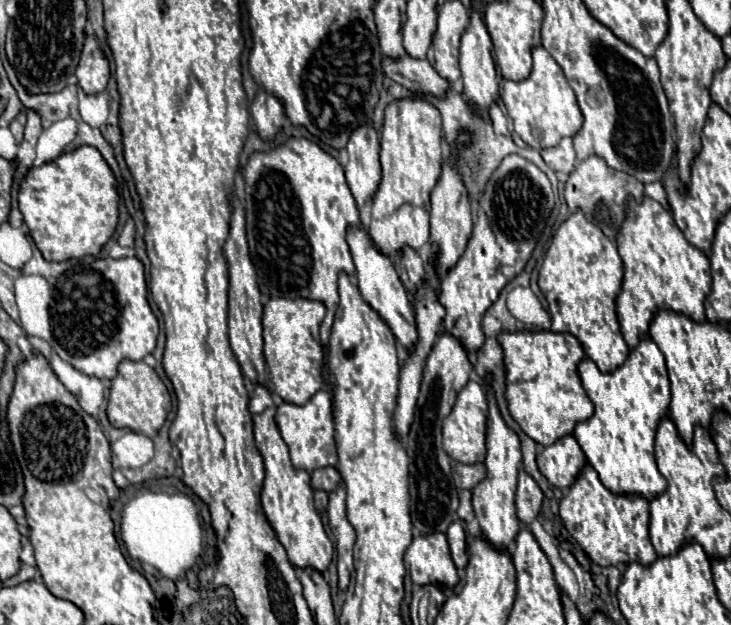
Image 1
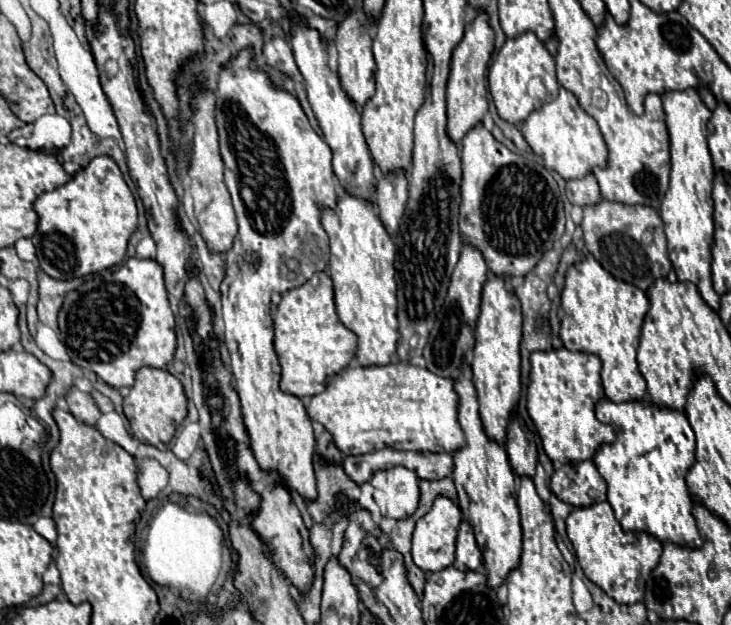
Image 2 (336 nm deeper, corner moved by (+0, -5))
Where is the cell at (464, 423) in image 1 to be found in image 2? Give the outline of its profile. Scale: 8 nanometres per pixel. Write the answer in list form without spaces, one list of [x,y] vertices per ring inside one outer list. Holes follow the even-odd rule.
[[[350,365],[340,373],[326,379],[326,389],[310,399],[306,413],[312,421],[318,421],[332,435],[334,445],[342,455],[364,455],[384,447],[398,451],[420,451],[420,453],[456,453],[464,447],[464,433],[458,423],[460,397],[454,389],[452,379],[436,377],[428,369],[416,365],[386,365],[386,367],[360,367]]]

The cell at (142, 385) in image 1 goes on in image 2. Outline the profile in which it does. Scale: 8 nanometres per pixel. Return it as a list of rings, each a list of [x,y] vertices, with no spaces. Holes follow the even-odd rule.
[[[142,367],[136,373],[136,383],[130,389],[130,393],[124,397],[124,415],[130,421],[132,433],[138,441],[148,443],[148,445],[158,445],[168,443],[176,431],[176,427],[182,423],[186,417],[186,395],[182,389],[182,383],[170,375],[164,369],[154,369],[154,367]]]

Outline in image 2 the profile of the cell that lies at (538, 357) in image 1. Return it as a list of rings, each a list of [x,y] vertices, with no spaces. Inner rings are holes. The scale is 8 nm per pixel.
[[[552,349],[534,351],[530,355],[530,385],[528,385],[528,415],[536,425],[546,455],[554,463],[592,459],[594,451],[608,441],[614,441],[612,427],[600,423],[594,415],[594,405],[604,397],[600,383],[600,357],[594,353]]]

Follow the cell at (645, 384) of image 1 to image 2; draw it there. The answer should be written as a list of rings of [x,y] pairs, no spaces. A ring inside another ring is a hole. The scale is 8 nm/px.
[[[600,399],[596,403],[596,417],[598,421],[606,423],[612,427],[616,433],[614,443],[604,443],[596,449],[594,453],[594,465],[604,477],[608,485],[608,503],[612,505],[616,519],[624,527],[624,531],[644,531],[654,537],[658,537],[662,543],[672,541],[678,545],[702,545],[694,517],[690,513],[692,501],[690,493],[686,487],[686,473],[692,467],[692,457],[694,457],[694,431],[682,411],[670,409],[670,407],[660,407],[652,401],[624,401],[624,403],[614,403],[610,399]]]

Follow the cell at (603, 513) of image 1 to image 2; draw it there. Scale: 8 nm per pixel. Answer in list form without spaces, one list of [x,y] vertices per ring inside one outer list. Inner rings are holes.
[[[600,501],[590,507],[574,507],[566,519],[566,529],[576,557],[592,583],[596,583],[618,603],[632,605],[644,599],[646,579],[658,565],[662,553],[662,543],[656,537],[648,533],[624,531],[616,521],[608,501]]]

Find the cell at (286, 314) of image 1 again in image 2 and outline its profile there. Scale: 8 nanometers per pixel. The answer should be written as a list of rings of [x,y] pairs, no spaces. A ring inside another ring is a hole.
[[[316,273],[302,287],[282,295],[274,315],[274,349],[282,365],[280,389],[296,397],[312,397],[324,391],[324,381],[344,369],[356,353],[358,337],[342,325],[334,305],[332,279],[328,273]]]

